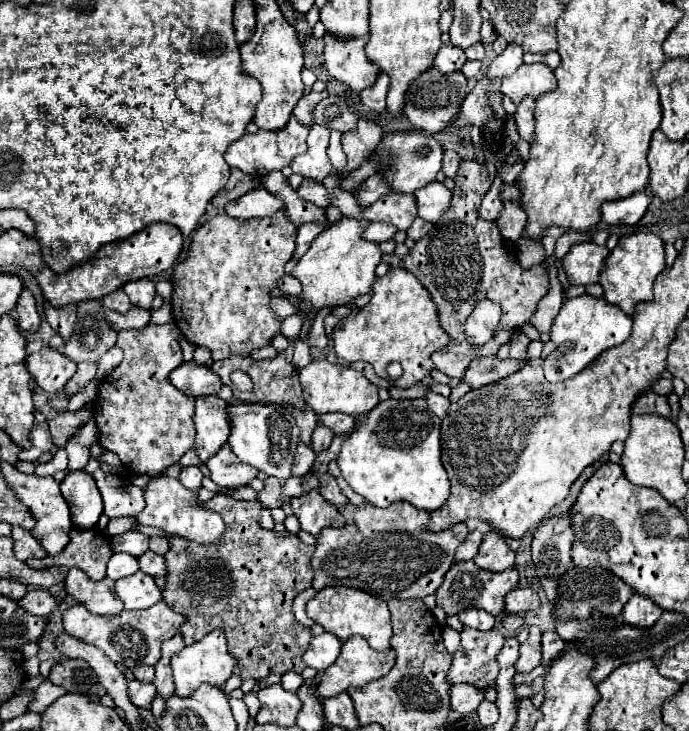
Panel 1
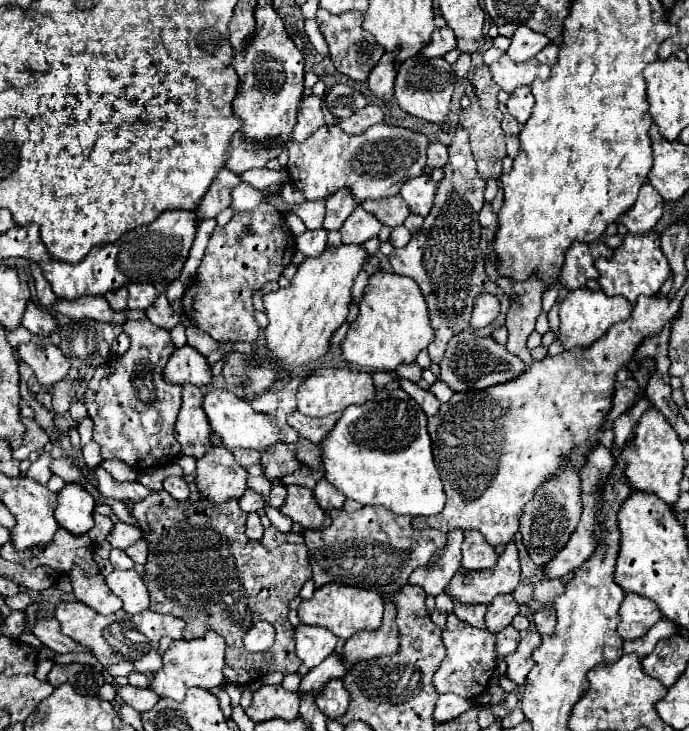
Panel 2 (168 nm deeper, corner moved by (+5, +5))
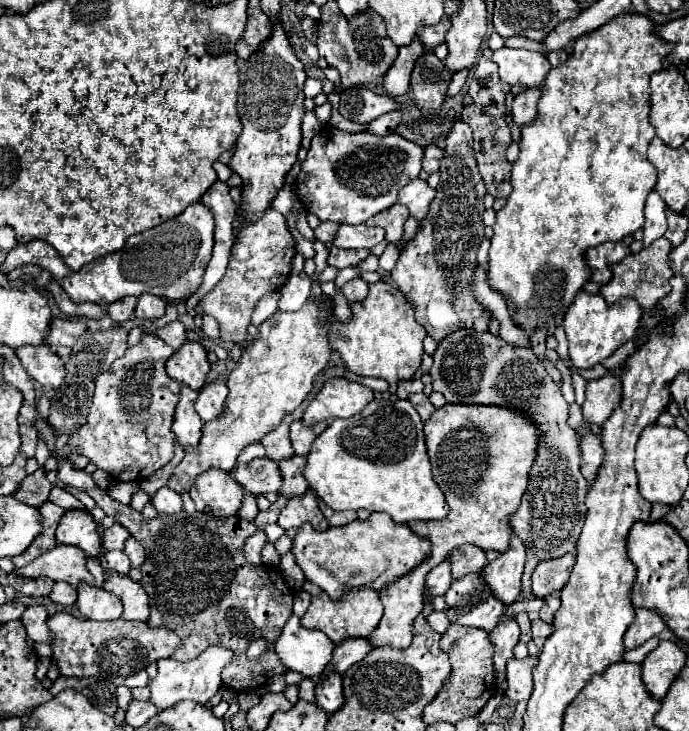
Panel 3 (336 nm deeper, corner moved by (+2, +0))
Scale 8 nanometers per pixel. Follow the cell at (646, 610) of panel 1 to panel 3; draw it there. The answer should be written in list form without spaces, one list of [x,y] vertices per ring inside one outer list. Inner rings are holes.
[[[637,608],[635,622],[627,628],[627,632],[623,636],[623,644],[627,650],[637,648],[643,642],[647,642],[649,638],[657,636],[663,628],[665,628],[665,622],[661,620],[659,614],[655,614],[653,610],[647,610],[647,608]]]

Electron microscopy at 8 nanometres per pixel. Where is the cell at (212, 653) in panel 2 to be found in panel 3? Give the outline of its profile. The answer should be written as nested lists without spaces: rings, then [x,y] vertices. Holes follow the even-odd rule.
[[[209,646],[203,654],[189,662],[177,662],[173,658],[165,658],[157,662],[159,670],[157,676],[149,682],[151,688],[151,702],[157,708],[169,708],[181,700],[195,700],[199,704],[207,704],[221,688],[221,670],[229,664],[233,654],[221,646]]]

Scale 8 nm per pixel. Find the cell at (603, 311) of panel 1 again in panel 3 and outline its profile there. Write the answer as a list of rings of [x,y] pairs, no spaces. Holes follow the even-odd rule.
[[[581,290],[563,318],[563,328],[569,340],[569,356],[577,368],[591,368],[601,360],[609,358],[621,344],[631,340],[637,332],[641,318],[641,306],[633,298],[621,298],[617,304],[609,306],[601,294],[589,294]]]

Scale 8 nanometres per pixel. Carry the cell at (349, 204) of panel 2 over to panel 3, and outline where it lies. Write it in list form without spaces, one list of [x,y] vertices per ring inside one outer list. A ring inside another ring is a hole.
[[[321,222],[319,228],[315,230],[315,238],[321,240],[321,242],[325,242],[325,244],[327,244],[327,242],[333,242],[339,226],[341,226],[341,224],[337,224],[337,222]]]

